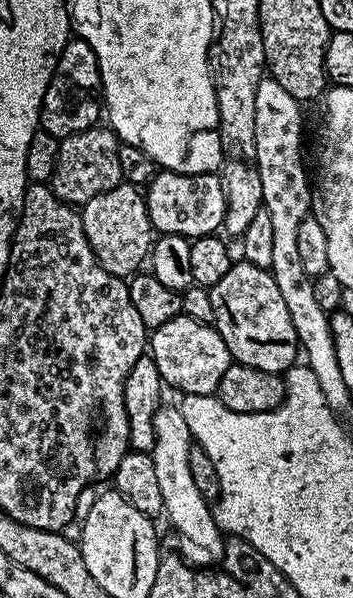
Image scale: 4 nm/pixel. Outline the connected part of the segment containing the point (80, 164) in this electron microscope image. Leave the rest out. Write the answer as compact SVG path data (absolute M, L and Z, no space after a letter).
M98 124L89 130L75 132L59 141L59 156L51 185L61 202L80 208L103 192L111 192L123 181L119 166L119 150L122 143L108 125Z

